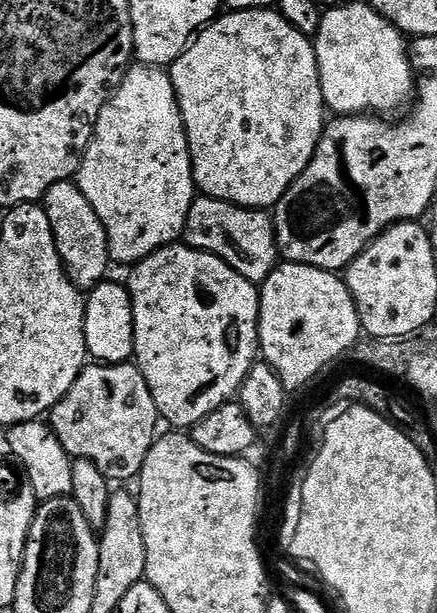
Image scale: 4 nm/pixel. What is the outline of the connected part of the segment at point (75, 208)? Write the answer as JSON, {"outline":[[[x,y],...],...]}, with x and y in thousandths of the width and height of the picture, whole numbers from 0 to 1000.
{"outline":[[[149,294],[110,310],[101,321],[101,338],[119,369],[119,382],[128,388],[142,432],[151,436],[162,460],[183,473],[204,473],[236,462],[245,455],[243,442],[256,437],[256,426],[243,377],[220,343],[211,343],[211,330],[192,323],[176,299]]]}

